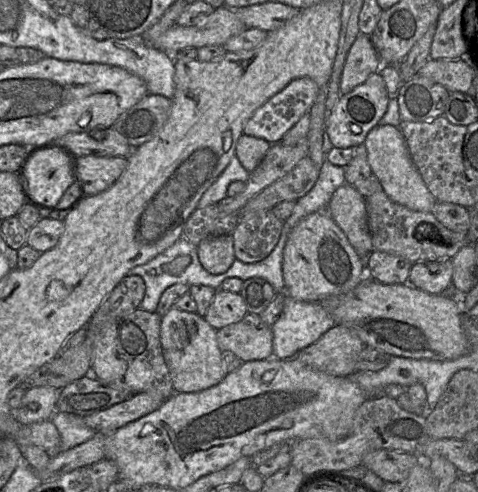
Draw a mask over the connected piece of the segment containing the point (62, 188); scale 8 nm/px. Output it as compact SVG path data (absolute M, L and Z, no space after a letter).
M57 149L31 154L22 168L30 200L56 206L72 184L68 157Z

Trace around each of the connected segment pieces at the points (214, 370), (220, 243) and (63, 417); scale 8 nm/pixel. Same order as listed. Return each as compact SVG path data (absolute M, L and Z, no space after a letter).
M172 306L162 317L160 342L175 393L199 392L217 385L226 376L217 330L196 312L186 312Z
M231 234L205 238L197 247L201 265L214 275L225 273L236 259Z
M55 412L50 421L56 426L60 435L60 443L56 452L67 451L95 436L94 430L85 424L81 416Z

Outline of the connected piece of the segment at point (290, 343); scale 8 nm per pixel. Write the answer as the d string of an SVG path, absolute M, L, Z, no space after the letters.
M285 296L283 311L271 325L273 357L289 359L315 343L337 323L329 310L319 302L302 302Z

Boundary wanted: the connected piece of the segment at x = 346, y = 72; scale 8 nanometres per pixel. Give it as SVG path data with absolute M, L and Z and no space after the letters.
M359 33L346 57L340 81L340 96L365 82L381 65L382 61L370 36Z

